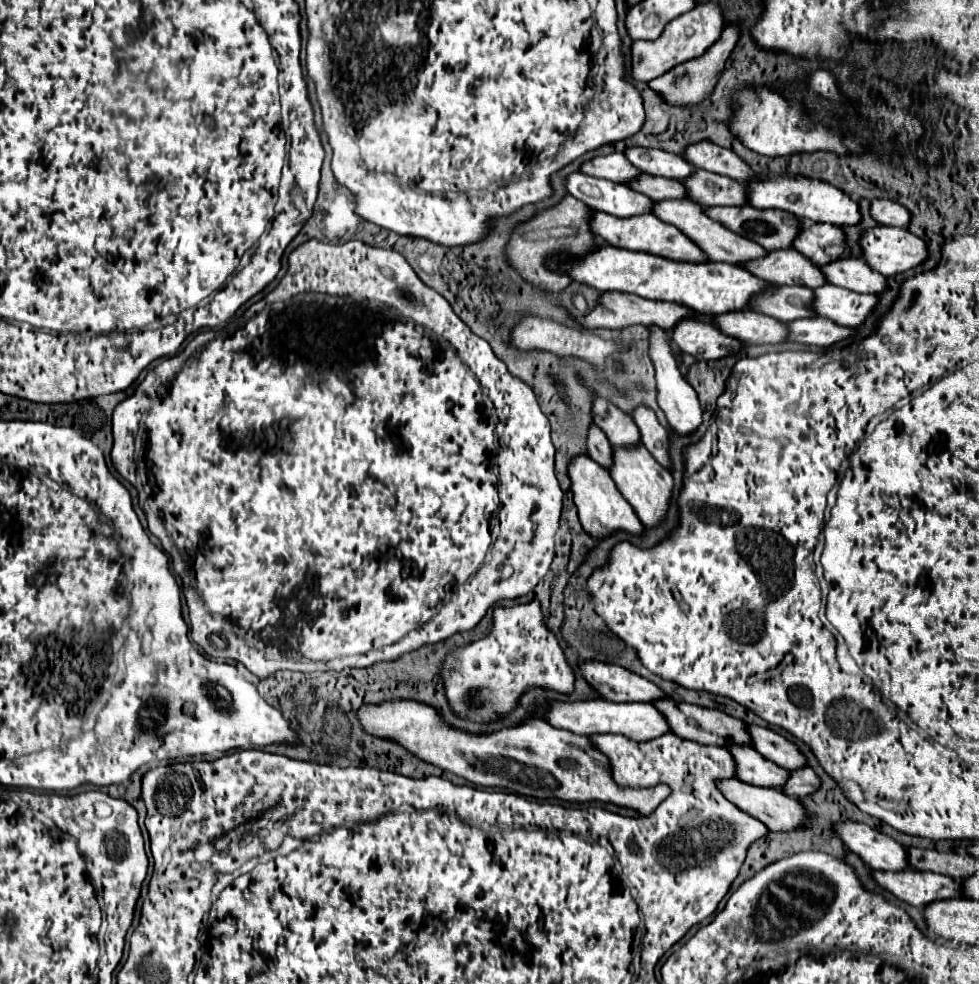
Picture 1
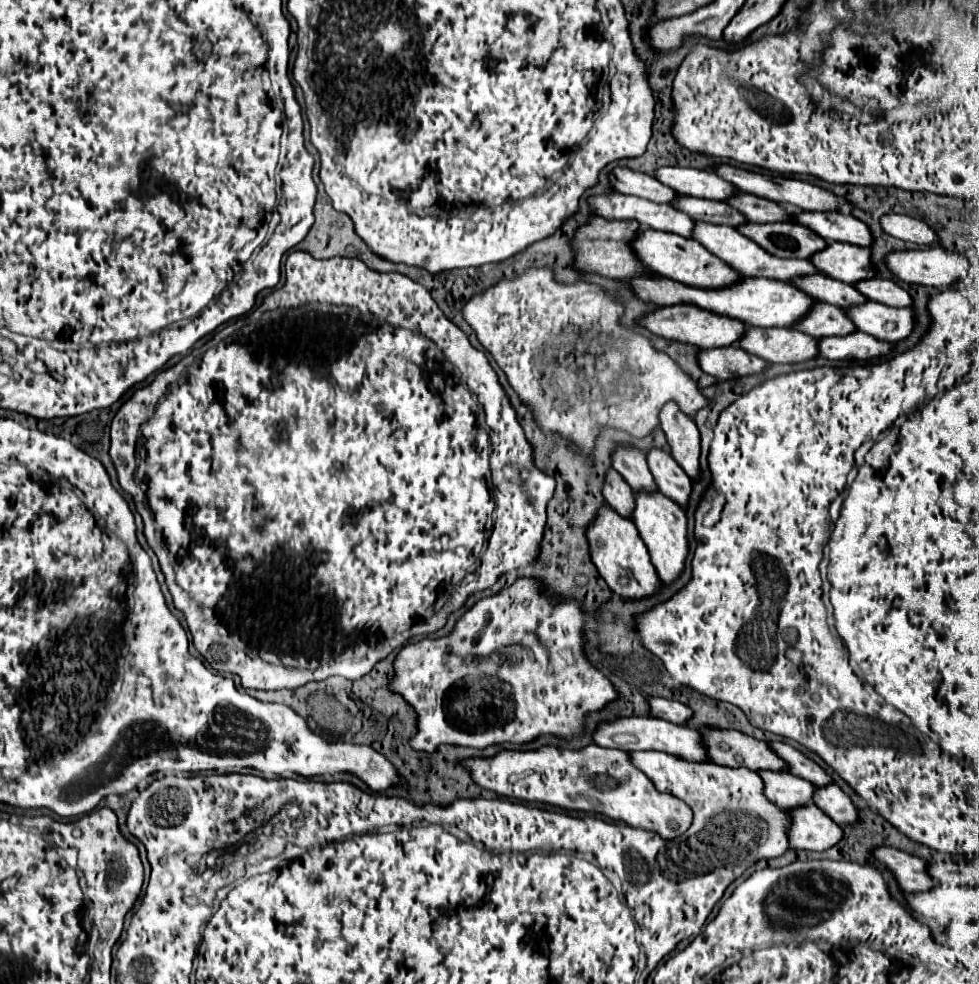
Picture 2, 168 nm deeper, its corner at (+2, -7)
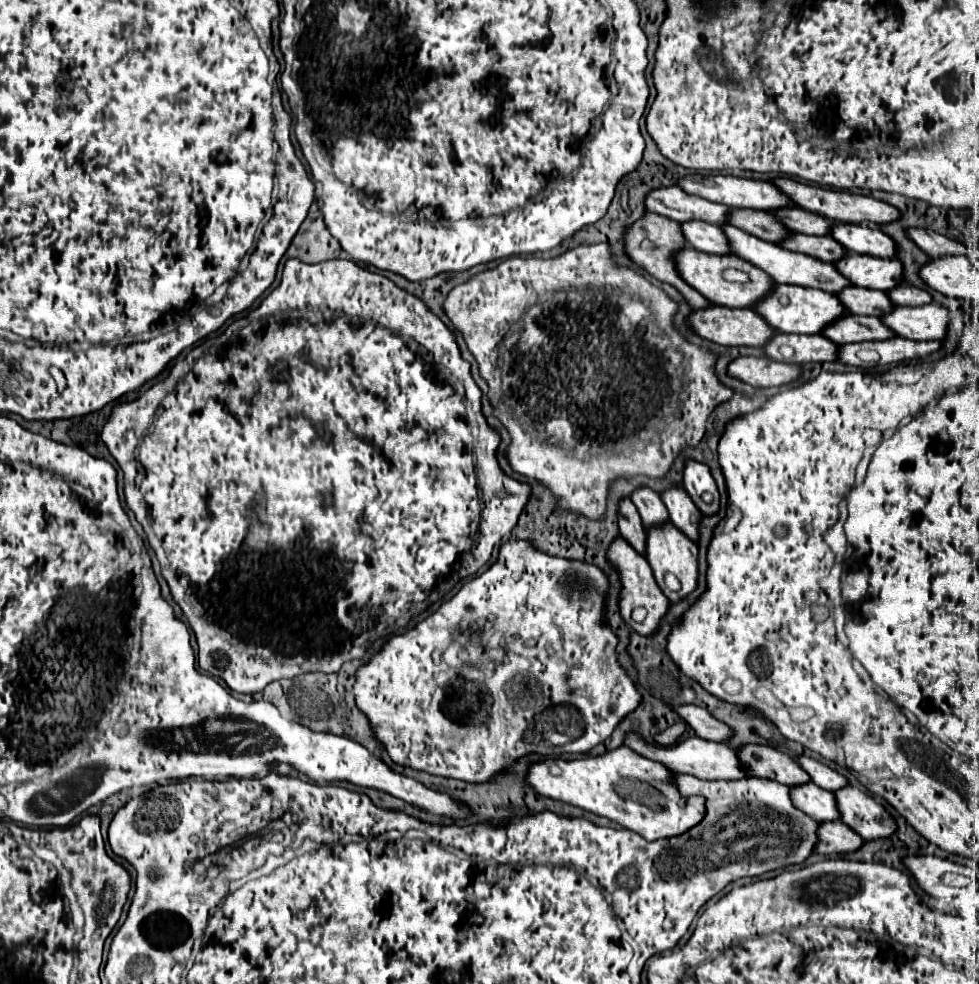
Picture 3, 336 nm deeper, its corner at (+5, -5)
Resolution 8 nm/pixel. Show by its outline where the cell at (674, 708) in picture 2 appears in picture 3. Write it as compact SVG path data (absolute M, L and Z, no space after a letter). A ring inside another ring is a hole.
M680 705L676 709L676 713L680 715L680 719L684 719L694 731L698 737L702 739L710 739L710 741L726 741L732 731L728 725L724 725L722 721L714 719L704 707L696 707L696 705Z

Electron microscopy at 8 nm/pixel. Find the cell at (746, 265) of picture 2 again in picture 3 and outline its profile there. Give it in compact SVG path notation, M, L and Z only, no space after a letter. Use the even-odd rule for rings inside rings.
M722 225L720 227L728 237L730 237L730 253L736 257L742 257L744 261L750 261L754 267L760 267L762 271L766 271L776 283L788 283L788 285L800 285L800 287L812 287L812 289L822 289L828 293L838 293L840 289L844 289L846 285L850 285L850 281L846 277L842 277L836 267L832 263L824 263L820 259L814 259L810 255L802 255L802 253L794 253L794 251L786 251L782 247L778 247L776 243L768 243L762 241L734 225Z

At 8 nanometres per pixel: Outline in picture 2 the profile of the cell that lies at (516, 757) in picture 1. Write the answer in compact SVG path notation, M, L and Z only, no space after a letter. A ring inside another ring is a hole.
M589 745L579 751L561 751L555 747L541 747L537 751L501 751L493 759L467 759L463 765L471 769L473 781L477 781L479 787L499 795L519 801L549 803L569 811L601 813L615 821L625 821L631 827L655 831L663 839L673 839L685 833L693 819L693 811L687 803L657 791L649 777L631 763L625 751L619 749Z

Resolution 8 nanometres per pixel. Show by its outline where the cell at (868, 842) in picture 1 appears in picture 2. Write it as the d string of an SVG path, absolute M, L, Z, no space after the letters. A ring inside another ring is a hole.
M893 847L877 849L875 857L893 871L905 893L921 893L921 891L931 891L935 887L935 881L927 873L929 863L925 859L919 859L911 853Z

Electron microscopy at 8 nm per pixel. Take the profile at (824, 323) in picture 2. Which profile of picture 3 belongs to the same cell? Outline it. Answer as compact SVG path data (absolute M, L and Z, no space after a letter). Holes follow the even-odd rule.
M846 315L842 321L834 321L834 325L828 325L822 335L836 345L844 343L860 343L860 341L882 341L894 337L894 333L884 327L884 323L878 317L862 317L862 315Z

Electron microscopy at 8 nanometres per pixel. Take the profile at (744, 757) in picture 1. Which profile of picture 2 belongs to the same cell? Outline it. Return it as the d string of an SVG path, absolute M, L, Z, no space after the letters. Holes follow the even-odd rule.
M771 771L761 775L765 779L765 795L769 795L773 803L785 809L797 809L809 805L813 801L813 793L817 791L813 783L789 771Z

